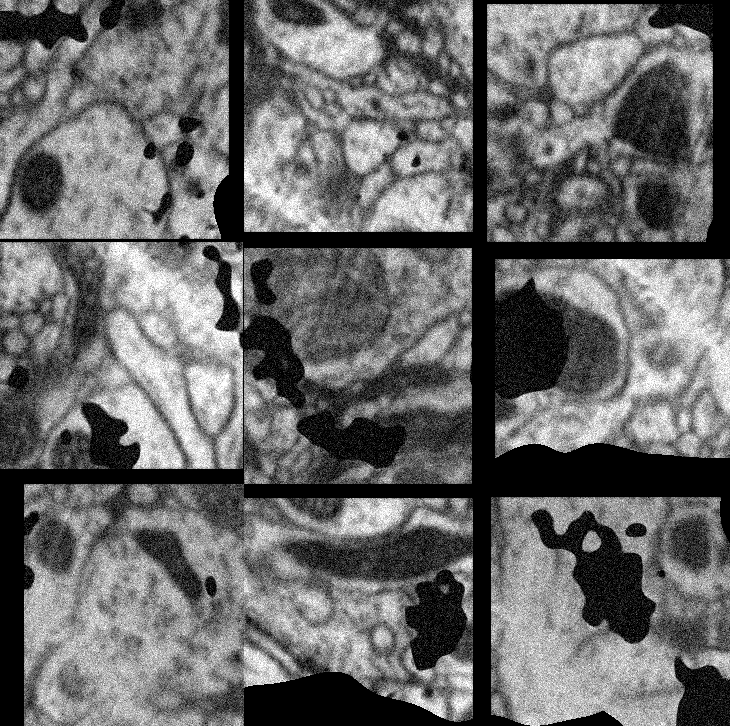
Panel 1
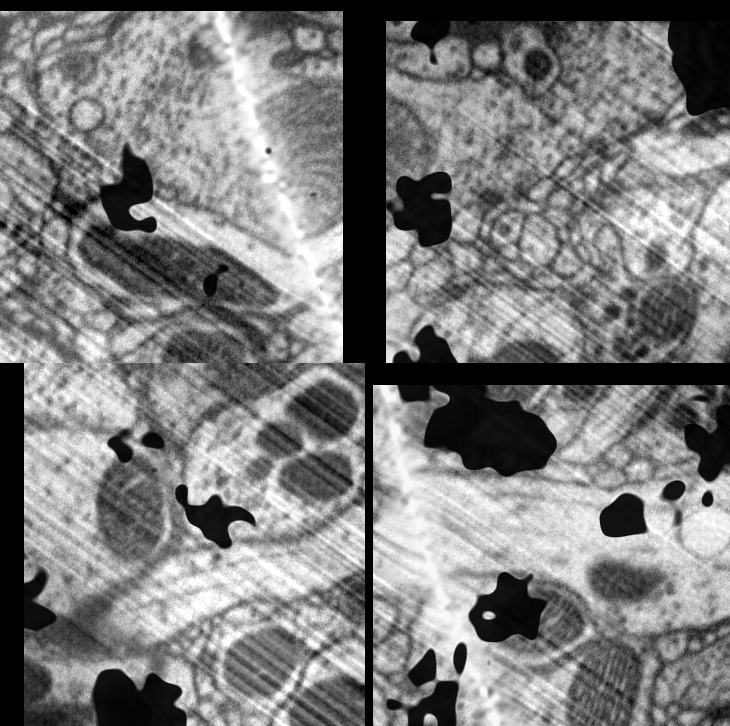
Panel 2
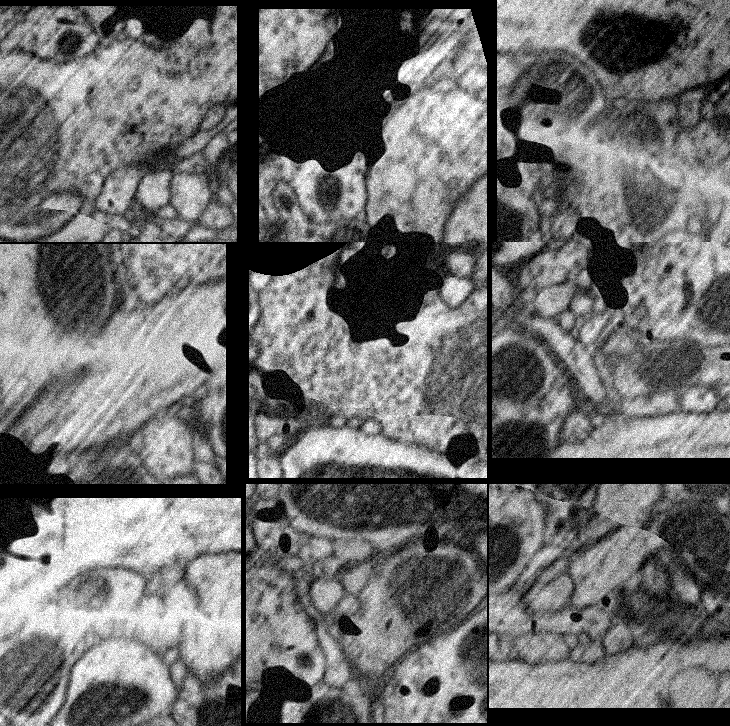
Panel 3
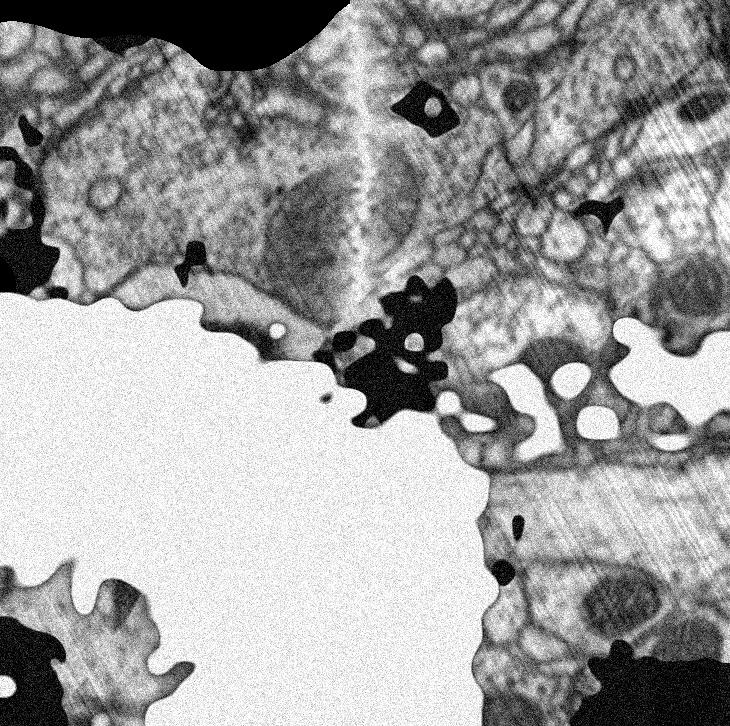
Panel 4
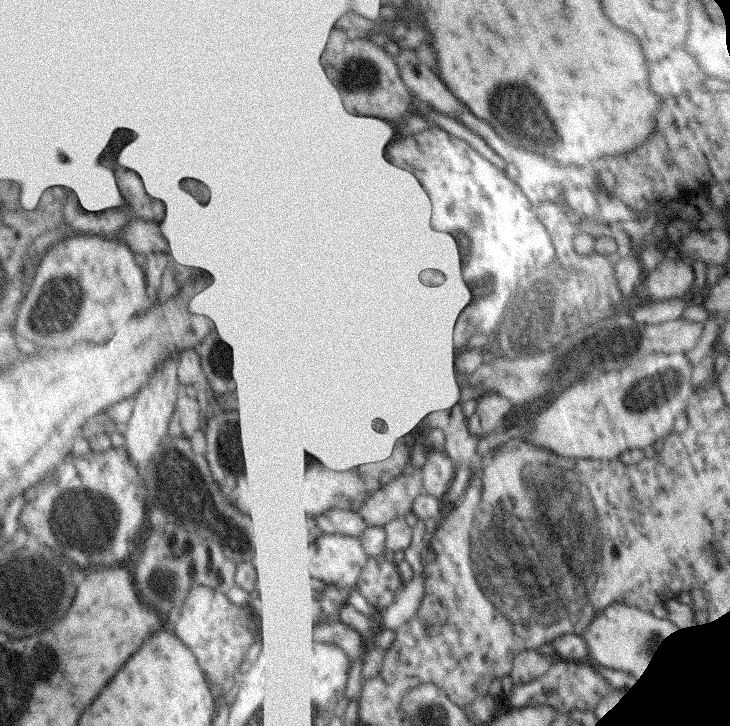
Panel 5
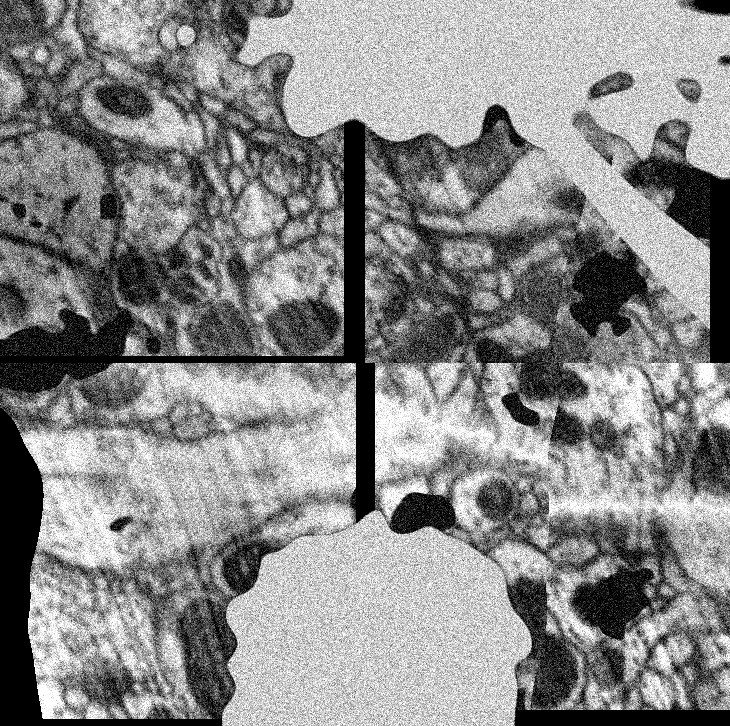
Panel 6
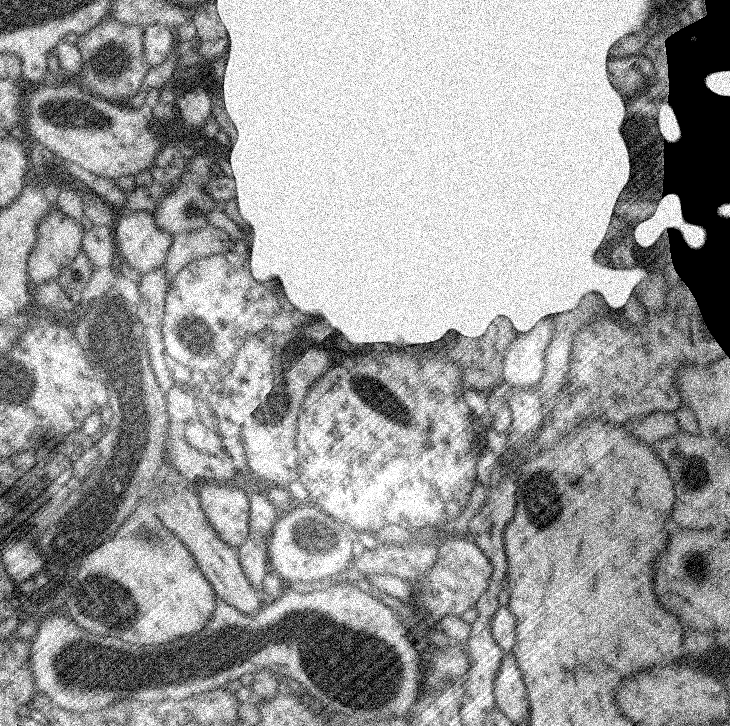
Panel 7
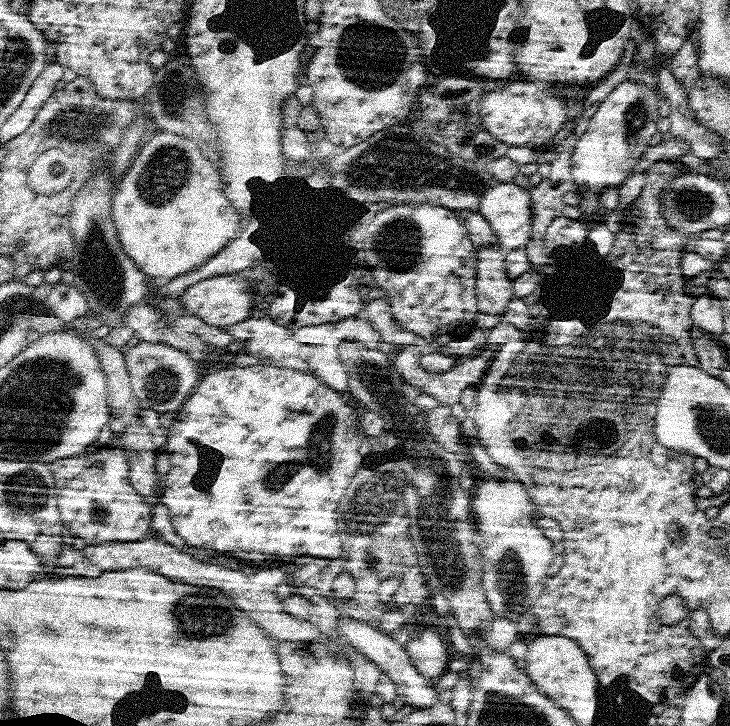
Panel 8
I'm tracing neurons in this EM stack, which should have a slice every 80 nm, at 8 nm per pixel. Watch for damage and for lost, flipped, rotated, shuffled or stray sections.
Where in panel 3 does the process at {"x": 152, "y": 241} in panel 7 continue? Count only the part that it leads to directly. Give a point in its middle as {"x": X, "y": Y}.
{"x": 191, "y": 192}

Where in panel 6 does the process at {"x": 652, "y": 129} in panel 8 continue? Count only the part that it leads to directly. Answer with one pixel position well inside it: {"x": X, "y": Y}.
{"x": 144, "y": 115}

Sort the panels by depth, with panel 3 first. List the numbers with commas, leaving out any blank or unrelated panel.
3, 2, 4, 6, 5, 8, 1, 7

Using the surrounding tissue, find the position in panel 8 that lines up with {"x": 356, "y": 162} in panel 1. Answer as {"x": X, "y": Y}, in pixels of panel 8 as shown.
{"x": 482, "y": 196}

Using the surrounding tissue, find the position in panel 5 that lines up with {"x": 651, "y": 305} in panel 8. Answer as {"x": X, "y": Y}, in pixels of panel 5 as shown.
{"x": 486, "y": 625}

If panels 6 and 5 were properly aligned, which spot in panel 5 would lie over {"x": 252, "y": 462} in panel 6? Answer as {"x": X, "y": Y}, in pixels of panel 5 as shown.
{"x": 124, "y": 364}

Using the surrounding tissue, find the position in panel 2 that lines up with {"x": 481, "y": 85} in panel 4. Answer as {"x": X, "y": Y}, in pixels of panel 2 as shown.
{"x": 507, "y": 52}

